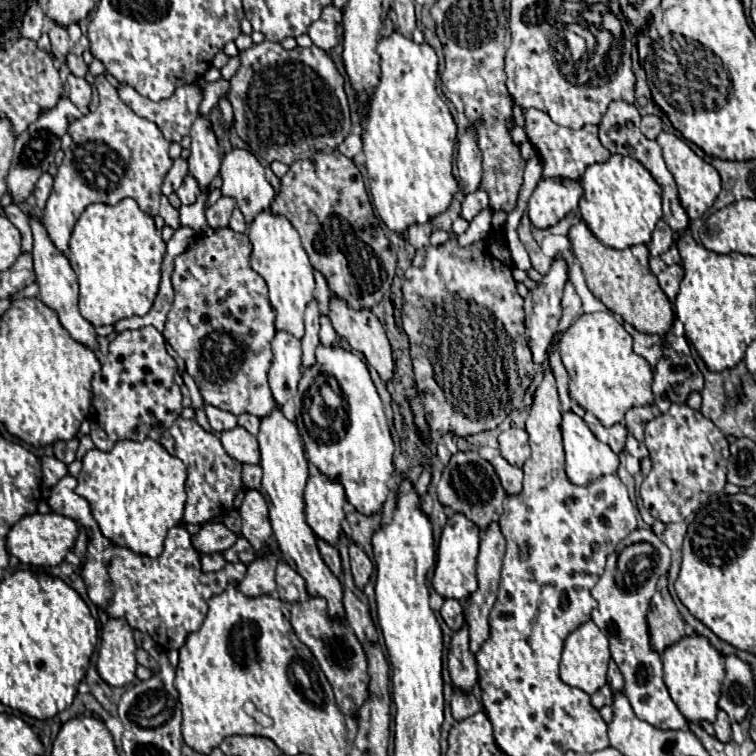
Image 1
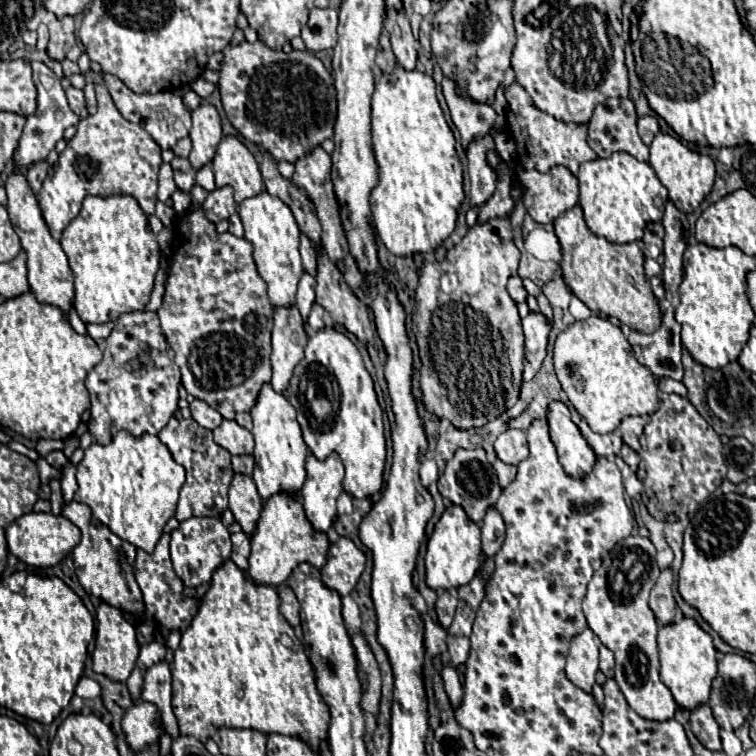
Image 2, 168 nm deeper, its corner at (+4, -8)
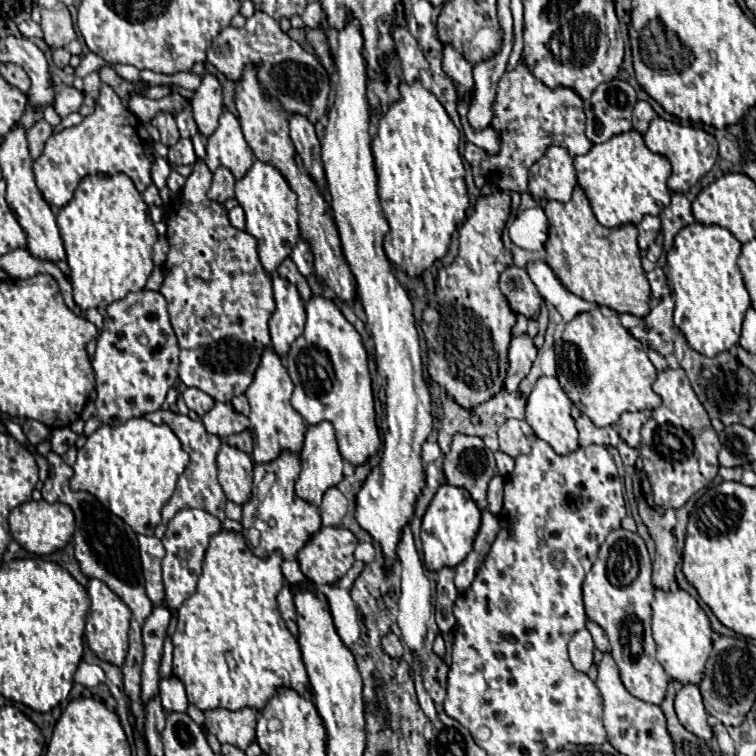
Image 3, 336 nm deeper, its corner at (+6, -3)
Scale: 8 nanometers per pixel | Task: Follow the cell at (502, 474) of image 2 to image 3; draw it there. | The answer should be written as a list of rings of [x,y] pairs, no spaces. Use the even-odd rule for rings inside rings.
[[[496,451],[494,457],[496,457],[496,463],[498,463],[498,473],[508,477],[512,473],[512,469],[514,469],[514,459],[510,455],[502,453],[502,451]]]

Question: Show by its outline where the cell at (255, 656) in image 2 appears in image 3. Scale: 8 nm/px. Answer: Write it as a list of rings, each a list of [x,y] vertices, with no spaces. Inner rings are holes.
[[[222,527],[216,535],[212,535],[208,551],[204,555],[204,569],[198,579],[198,589],[192,597],[182,603],[178,611],[178,627],[172,635],[174,675],[184,681],[188,701],[196,703],[200,711],[216,709],[220,705],[232,711],[242,709],[246,705],[262,709],[280,685],[292,687],[300,693],[306,693],[310,689],[298,641],[288,631],[276,605],[276,595],[284,585],[282,563],[284,559],[280,551],[272,551],[268,557],[256,557],[248,549],[242,533],[232,535],[232,531]],[[226,651],[232,653],[234,667],[228,667]]]

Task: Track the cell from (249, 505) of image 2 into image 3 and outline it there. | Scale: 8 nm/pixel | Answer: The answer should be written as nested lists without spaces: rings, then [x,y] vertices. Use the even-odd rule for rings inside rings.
[[[222,441],[222,447],[216,457],[216,467],[218,483],[222,485],[224,495],[238,505],[244,505],[250,499],[252,491],[252,457]]]

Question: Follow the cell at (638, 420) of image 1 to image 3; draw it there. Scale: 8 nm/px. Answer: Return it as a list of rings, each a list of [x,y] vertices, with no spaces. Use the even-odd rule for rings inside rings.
[[[624,412],[620,421],[614,425],[618,435],[630,445],[638,447],[640,445],[640,427],[646,423],[648,416],[645,412]]]

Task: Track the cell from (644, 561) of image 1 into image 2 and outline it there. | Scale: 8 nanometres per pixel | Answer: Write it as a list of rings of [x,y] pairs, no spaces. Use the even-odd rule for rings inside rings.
[[[628,536],[618,542],[600,570],[594,572],[584,598],[584,616],[600,642],[614,652],[614,680],[626,696],[628,706],[646,720],[672,720],[678,710],[670,690],[660,682],[656,632],[658,624],[648,608],[648,594],[660,576],[656,548],[650,538]]]

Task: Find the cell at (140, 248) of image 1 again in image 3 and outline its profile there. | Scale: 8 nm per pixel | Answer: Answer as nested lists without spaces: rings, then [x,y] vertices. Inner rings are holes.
[[[126,173],[86,175],[72,201],[58,209],[56,223],[70,265],[72,295],[80,309],[106,309],[128,293],[142,291],[152,273],[152,247],[158,239],[148,205]]]

